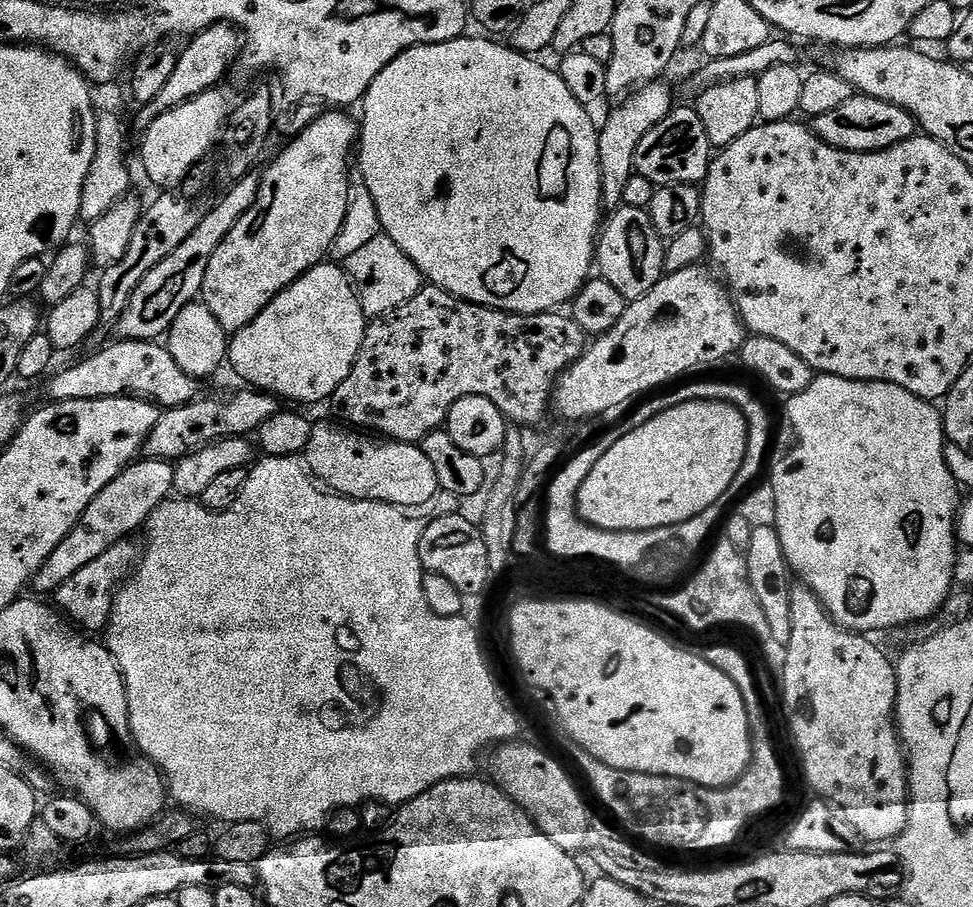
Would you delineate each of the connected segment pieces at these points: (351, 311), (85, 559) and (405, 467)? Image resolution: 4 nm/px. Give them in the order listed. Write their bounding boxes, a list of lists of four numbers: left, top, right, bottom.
[[227,262,366,404],[31,458,175,594],[306,423,440,510]]

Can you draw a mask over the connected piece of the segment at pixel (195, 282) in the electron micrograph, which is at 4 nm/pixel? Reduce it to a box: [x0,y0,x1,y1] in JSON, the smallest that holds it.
[114,174,260,341]

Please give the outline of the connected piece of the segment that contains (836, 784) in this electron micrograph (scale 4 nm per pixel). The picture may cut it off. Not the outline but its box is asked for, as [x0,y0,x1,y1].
[782,583,908,841]

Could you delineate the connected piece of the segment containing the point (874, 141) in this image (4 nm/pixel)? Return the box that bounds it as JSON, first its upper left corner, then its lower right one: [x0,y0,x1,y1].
[810,94,918,152]

